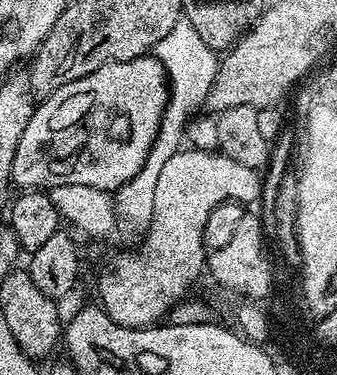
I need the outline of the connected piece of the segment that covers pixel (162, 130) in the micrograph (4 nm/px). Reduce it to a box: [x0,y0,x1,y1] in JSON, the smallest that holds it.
[117,16,220,226]

